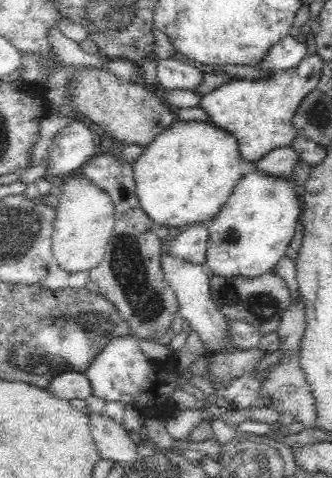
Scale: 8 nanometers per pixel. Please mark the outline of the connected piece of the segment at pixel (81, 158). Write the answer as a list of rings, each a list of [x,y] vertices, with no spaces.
[[[80,117],[60,128],[49,144],[46,157],[50,170],[45,178],[54,182],[58,178],[78,173],[84,164],[95,157],[95,143],[94,134]]]

